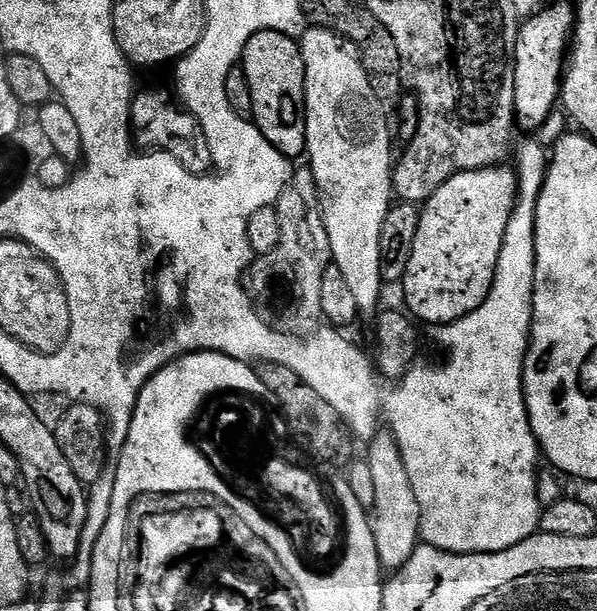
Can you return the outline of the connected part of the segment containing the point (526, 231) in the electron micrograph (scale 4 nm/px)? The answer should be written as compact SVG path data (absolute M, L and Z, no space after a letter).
M522 141L519 145L517 142L516 157L517 153L518 201L508 219L508 231L504 231L504 243L488 299L467 317L433 330L435 339L450 352L443 365L415 364L400 383L395 384L398 385L395 389L385 389L378 385L379 378L371 358L367 354L365 357L348 338L338 337L339 330L334 327L322 327L309 334L314 345L305 339L299 343L298 353L306 353L306 361L290 361L290 369L296 371L298 378L312 387L320 399L332 403L355 438L370 439L379 432L378 416L382 409L390 416L412 491L416 491L416 503L420 503L421 540L445 553L504 551L539 532L542 523L544 507L536 495L540 450L526 414L522 368L530 349L530 324L534 318L536 203L544 187L548 149L538 141Z

